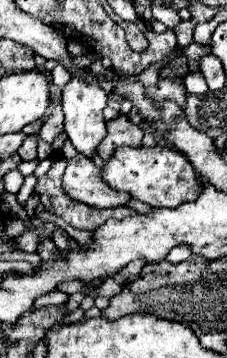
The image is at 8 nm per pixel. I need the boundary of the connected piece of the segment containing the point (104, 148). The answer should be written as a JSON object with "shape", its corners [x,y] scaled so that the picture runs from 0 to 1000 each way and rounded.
{"shape":[[[529,321],[529,327],[476,338],[467,355],[476,355],[476,377],[458,383],[458,394],[441,399],[427,422],[463,453],[489,444],[493,422],[511,422],[511,411],[537,411],[537,405],[608,411],[608,405],[626,405],[634,360],[608,349],[581,349],[555,321]]]}

